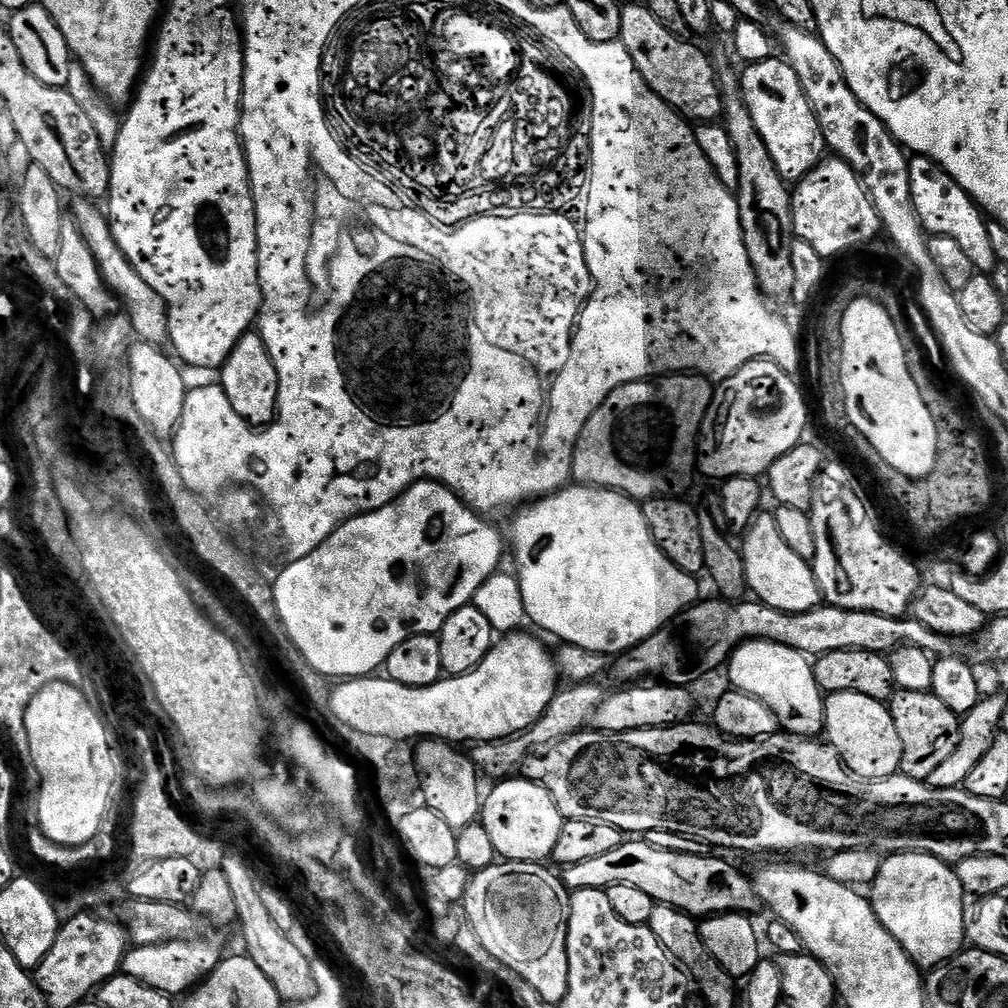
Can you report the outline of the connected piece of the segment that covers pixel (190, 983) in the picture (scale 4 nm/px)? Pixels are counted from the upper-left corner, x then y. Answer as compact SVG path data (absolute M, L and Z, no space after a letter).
M197 938L171 940L168 944L155 944L154 946L133 947L124 956L122 965L123 975L134 978L151 988L162 990L173 998L183 997L193 991L220 965L222 953L216 944L207 944Z

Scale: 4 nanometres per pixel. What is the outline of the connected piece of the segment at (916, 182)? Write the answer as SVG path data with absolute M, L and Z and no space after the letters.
M913 155L909 159L908 169L914 210L925 233L945 236L953 242L958 242L959 248L970 257L970 262L976 267L977 273L991 273L998 261L994 254L994 246L990 246L988 220L985 213L977 208L976 201L969 198L968 192L962 190L962 186L954 182L950 174L946 174L942 165L928 156Z

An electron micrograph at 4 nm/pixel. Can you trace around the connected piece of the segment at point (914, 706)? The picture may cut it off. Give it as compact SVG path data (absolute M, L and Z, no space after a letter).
M931 690L927 692L893 691L890 701L894 726L898 729L898 738L902 741L902 758L900 772L915 780L927 781L946 758L954 752L956 735L960 733L961 717L935 696Z

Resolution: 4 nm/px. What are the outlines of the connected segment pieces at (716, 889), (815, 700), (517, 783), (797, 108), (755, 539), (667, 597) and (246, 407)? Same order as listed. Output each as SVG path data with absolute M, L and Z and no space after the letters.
M628 838L614 850L607 851L596 858L578 862L565 867L562 872L565 888L572 892L578 890L607 890L610 886L635 886L650 894L650 898L656 904L665 904L671 908L677 908L679 912L686 912L697 918L719 916L721 914L752 914L756 907L761 907L762 901L756 893L755 883L748 880L732 864L719 860L714 854L696 856L694 853L672 852L670 849L660 849L656 845L650 845L643 838Z
M748 640L739 644L728 658L726 673L733 689L745 692L764 703L774 714L777 725L789 736L807 736L816 738L824 732L824 702L825 693L820 691L814 678L813 661L798 650L790 650L790 646L782 646L769 640Z
M504 778L492 793L482 800L482 823L486 826L486 834L490 834L490 842L494 842L497 857L504 860L521 860L522 862L544 862L551 857L562 828L565 824L564 815L558 810L554 798L544 785L527 778Z
M783 58L754 62L743 70L745 72L739 73L740 89L750 110L750 118L754 118L754 126L758 126L762 142L766 142L766 150L770 150L770 158L774 158L778 174L789 182L799 182L816 168L826 154L824 136L802 90L802 82L798 82L798 74L794 74L788 61Z
M757 515L742 536L744 565L751 595L761 604L774 606L774 610L808 612L817 607L822 600L811 563L798 558L798 554L794 554L794 550L790 550L790 546L782 542L782 534L778 534L776 529L775 515L764 515Z
M572 482L558 492L531 501L527 506L521 507L516 514L517 516L512 520L512 552L516 555L517 566L520 567L518 579L522 590L524 615L529 621L533 620L542 631L557 636L557 641L582 646L582 650L623 654L629 648L650 638L658 629L671 624L681 612L685 612L686 609L697 603L698 597L701 595L701 593L699 594L700 588L696 585L697 577L687 576L678 566L674 566L674 562L670 562L670 558L666 558L666 554L662 554L662 550L650 534L650 526L646 526L643 507L622 492L616 492L612 488L596 488L592 484Z
M259 331L245 332L244 337L234 346L234 350L219 369L218 375L218 383L223 388L226 398L230 398L230 406L234 406L234 410L247 424L267 426L275 420L280 375Z

